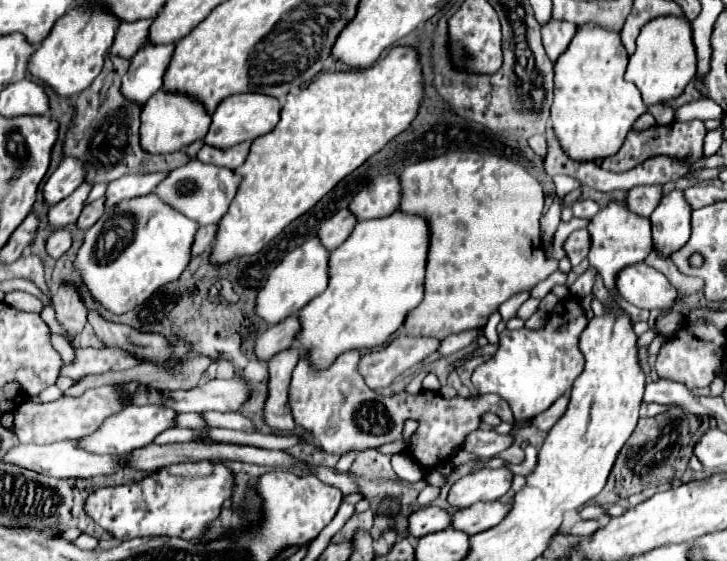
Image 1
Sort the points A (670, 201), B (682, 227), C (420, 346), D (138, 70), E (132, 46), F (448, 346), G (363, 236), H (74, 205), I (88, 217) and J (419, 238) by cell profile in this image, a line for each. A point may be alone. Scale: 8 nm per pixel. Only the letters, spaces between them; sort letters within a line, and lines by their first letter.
A B
C
D
E
F
G J
H
I

